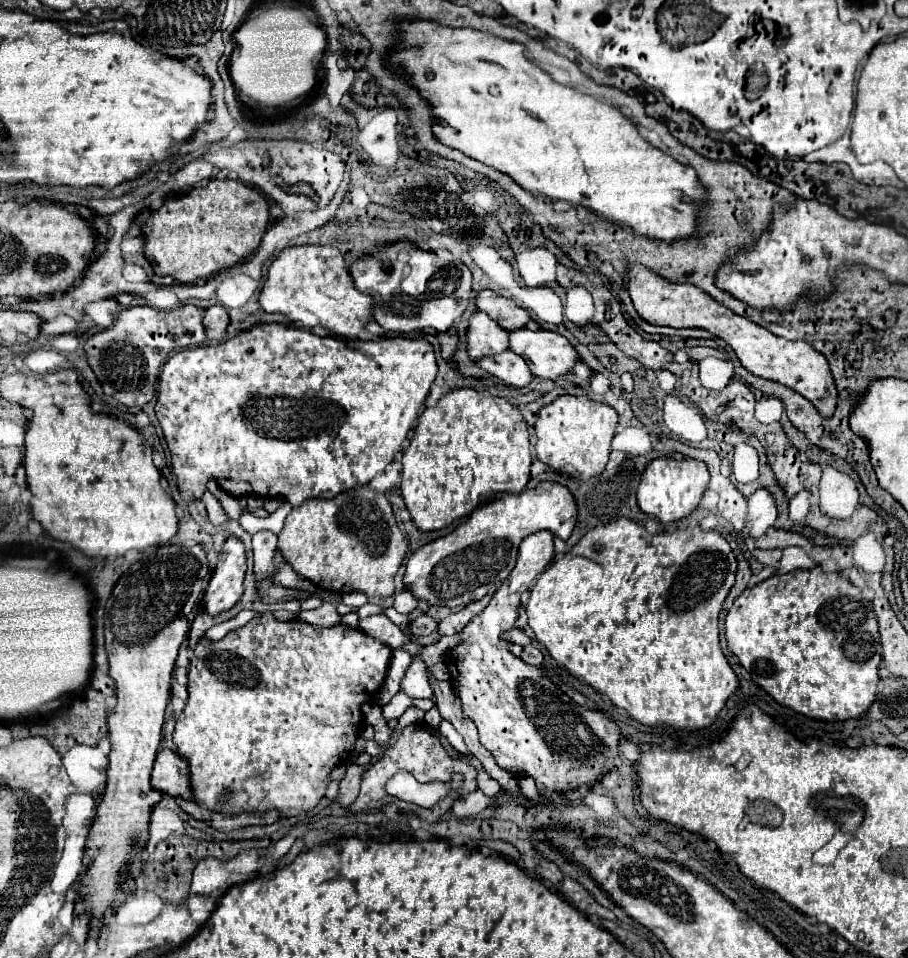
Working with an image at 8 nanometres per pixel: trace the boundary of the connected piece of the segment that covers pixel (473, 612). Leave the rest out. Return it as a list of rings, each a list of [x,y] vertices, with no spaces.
[[[482,597],[480,601],[470,603],[470,605],[468,605],[468,607],[464,607],[462,611],[456,611],[456,613],[448,615],[444,621],[440,622],[438,632],[442,636],[449,636],[458,633],[458,631],[462,631],[462,629],[466,627],[466,623],[468,623],[468,621],[472,621],[478,613],[482,613],[482,611],[486,609],[488,601],[490,601],[490,597]]]

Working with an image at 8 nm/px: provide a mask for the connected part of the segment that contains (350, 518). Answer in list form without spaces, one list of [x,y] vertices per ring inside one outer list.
[[[370,485],[354,487],[336,495],[334,499],[310,499],[300,507],[294,507],[278,535],[278,551],[298,575],[306,577],[322,591],[332,591],[336,595],[362,591],[368,597],[394,597],[394,607],[402,615],[410,615],[418,605],[418,601],[408,591],[396,591],[394,575],[406,557],[408,541],[396,525],[394,511],[386,495],[370,489]]]

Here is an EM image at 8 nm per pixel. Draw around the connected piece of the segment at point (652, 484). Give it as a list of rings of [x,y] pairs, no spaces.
[[[658,457],[658,459],[652,459],[644,473],[642,473],[642,479],[640,479],[640,485],[638,485],[638,507],[660,519],[662,523],[670,523],[670,521],[678,521],[686,515],[690,515],[696,507],[698,507],[698,501],[702,497],[702,493],[706,491],[708,487],[708,469],[702,461],[696,461],[696,459],[690,459],[690,457],[684,457],[684,459],[672,459],[672,457]]]

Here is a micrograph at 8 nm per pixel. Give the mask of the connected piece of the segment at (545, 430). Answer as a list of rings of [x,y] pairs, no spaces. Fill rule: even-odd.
[[[560,395],[552,403],[544,405],[536,417],[536,455],[542,463],[584,481],[604,471],[608,463],[610,441],[616,435],[618,423],[618,413],[610,405],[596,403],[588,397]]]

